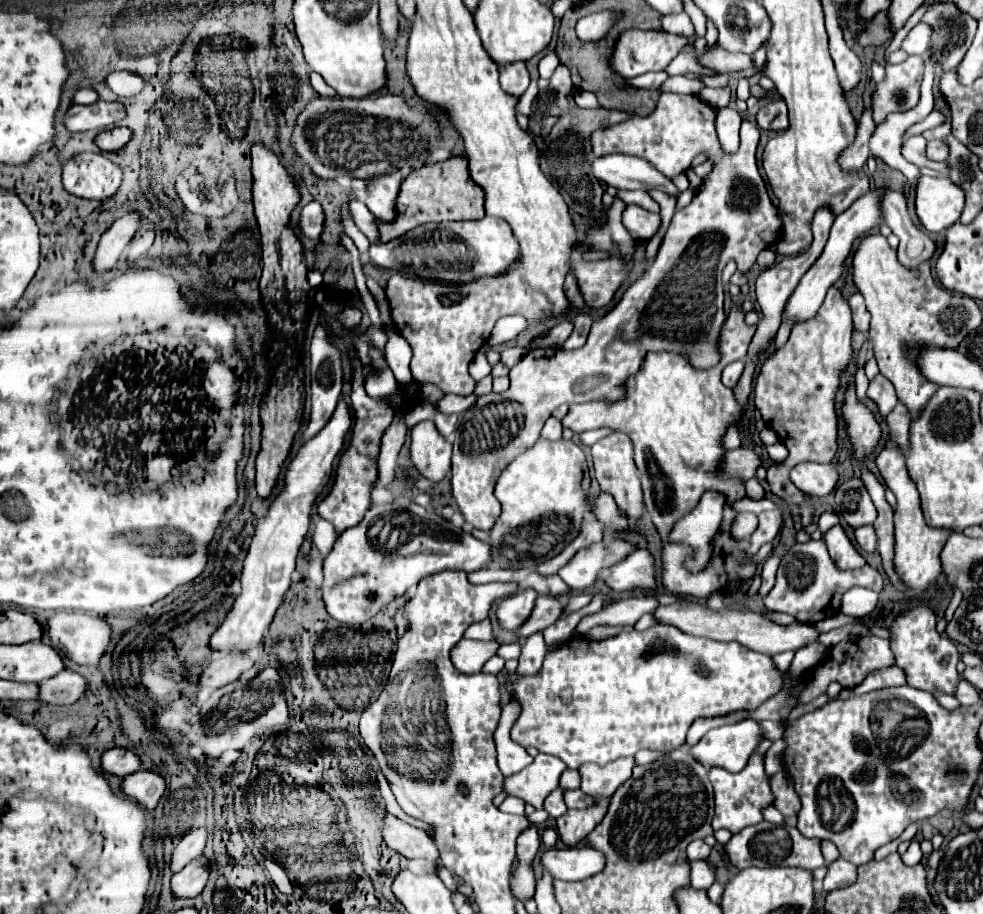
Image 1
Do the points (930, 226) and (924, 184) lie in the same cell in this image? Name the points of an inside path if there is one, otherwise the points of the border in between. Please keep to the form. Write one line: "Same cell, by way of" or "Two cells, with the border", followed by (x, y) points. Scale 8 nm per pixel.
Same cell, by way of (931, 205)

